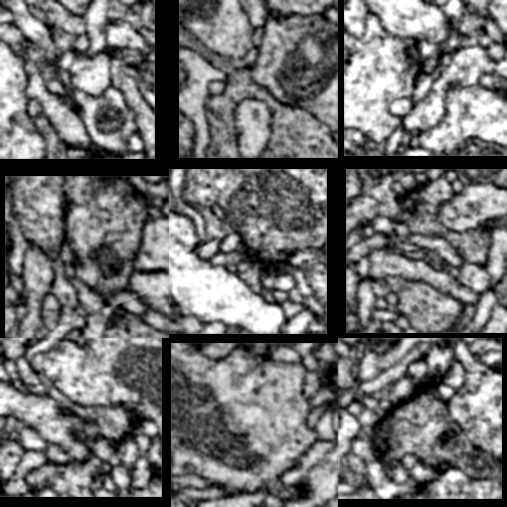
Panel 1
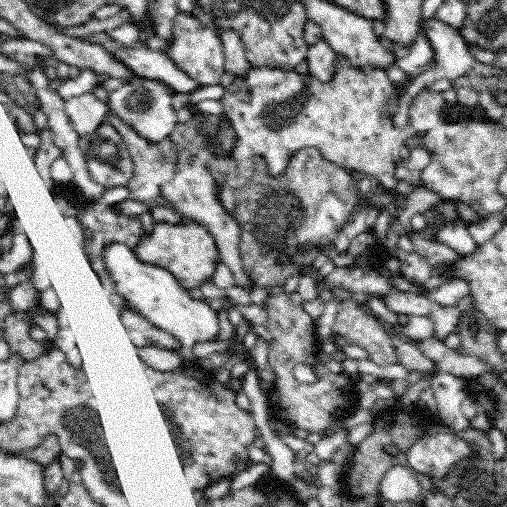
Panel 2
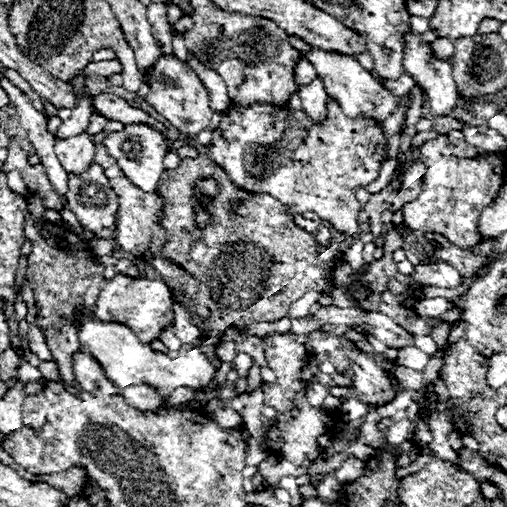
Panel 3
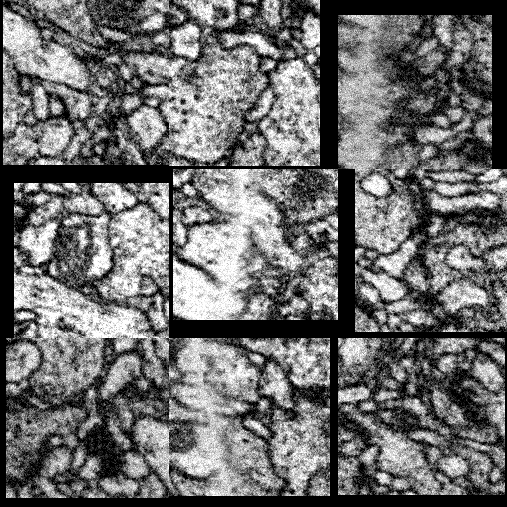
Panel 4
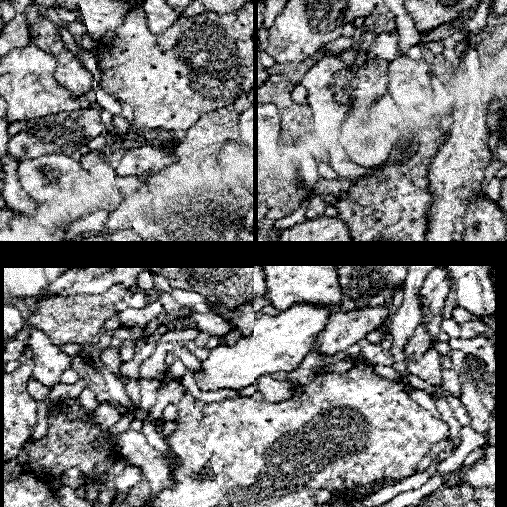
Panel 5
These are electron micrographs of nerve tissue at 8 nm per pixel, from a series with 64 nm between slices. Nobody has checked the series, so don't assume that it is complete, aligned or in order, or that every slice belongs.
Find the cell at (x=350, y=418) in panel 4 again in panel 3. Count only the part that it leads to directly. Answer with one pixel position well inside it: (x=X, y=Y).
(x=370, y=381)

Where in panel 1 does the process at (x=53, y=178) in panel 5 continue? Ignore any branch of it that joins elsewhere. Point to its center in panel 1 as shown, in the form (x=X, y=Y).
(x=478, y=203)

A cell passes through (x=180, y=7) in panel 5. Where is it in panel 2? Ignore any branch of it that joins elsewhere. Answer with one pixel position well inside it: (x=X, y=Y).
(x=312, y=33)

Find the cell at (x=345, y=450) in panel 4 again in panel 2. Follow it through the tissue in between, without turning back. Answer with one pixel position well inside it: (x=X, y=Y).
(x=314, y=308)

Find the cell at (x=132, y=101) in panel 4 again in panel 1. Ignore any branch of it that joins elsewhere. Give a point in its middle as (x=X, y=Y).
(x=96, y=17)

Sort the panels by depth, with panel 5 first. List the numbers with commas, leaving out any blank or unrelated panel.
5, 1, 3, 2, 4

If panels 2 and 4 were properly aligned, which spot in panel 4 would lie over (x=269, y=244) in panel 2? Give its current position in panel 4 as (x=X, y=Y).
(x=306, y=220)

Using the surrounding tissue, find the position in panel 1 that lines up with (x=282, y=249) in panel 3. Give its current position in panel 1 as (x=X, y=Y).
(x=307, y=177)

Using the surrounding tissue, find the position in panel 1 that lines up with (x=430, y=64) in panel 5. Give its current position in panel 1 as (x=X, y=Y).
(x=68, y=48)

